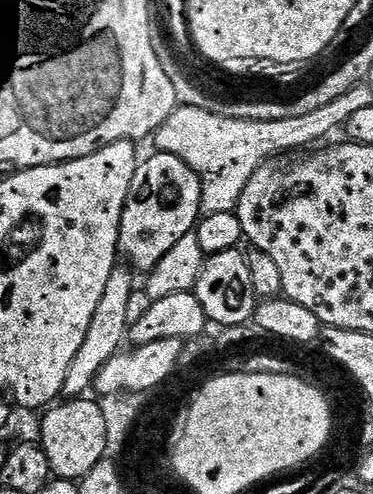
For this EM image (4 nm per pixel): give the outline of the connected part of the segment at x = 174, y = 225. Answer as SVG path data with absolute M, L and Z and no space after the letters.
M159 151L153 154L137 164L120 220L119 252L136 271L152 270L183 237L195 230L202 213L199 175L178 155Z

